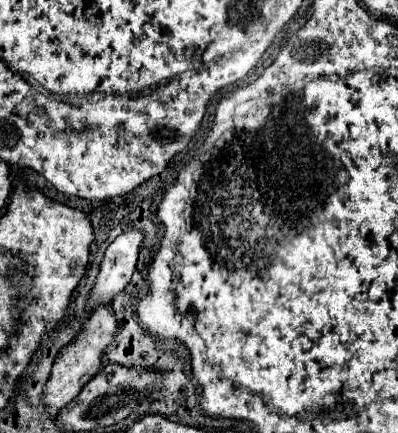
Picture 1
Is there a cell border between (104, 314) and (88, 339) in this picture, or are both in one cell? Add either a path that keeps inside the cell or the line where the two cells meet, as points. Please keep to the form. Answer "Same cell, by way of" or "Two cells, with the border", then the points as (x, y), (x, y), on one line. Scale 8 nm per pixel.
Same cell, by way of (95, 323)

